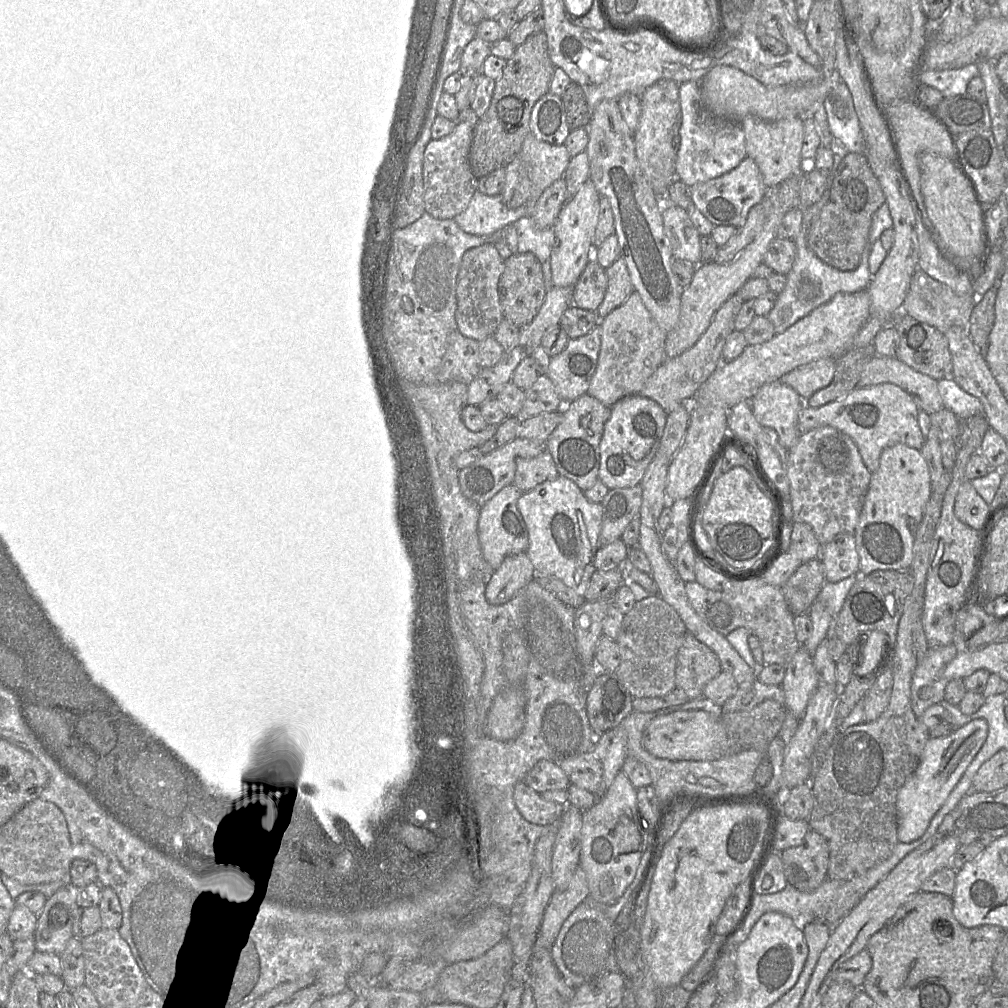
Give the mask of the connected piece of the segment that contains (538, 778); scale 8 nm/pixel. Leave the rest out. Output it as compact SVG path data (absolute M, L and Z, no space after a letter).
M550 760L539 761L526 775L526 783L540 793L552 789L568 789L570 779L559 763Z

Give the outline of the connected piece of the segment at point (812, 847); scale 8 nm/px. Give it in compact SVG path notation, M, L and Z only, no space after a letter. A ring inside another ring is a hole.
M809 830L803 842L780 853L784 874L788 883L801 892L816 890L828 877L829 845L826 839L814 830Z

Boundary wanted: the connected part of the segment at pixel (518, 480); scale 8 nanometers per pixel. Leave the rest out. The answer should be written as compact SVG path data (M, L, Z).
M546 449L536 457L517 459L513 484L526 492L558 475L552 455Z

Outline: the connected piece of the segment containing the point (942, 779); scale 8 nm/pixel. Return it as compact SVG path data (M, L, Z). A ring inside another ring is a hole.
M976 719L955 729L946 737L930 737L927 740L918 767L905 781L897 794L897 837L899 842L913 842L925 833L932 818L944 804L981 749L987 735L987 722L984 719Z

